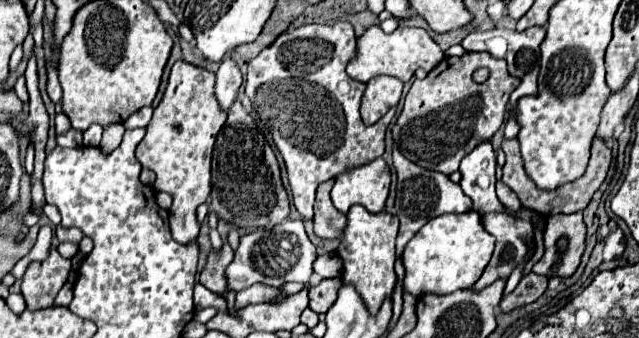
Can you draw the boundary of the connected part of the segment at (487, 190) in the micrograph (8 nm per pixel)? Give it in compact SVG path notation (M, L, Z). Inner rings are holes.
M481 143L469 155L463 157L461 189L473 201L473 211L485 215L491 211L503 211L501 201L495 195L495 151L491 143Z

